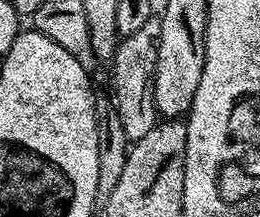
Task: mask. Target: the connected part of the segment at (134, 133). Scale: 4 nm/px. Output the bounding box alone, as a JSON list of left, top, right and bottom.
[112,16,160,143]

